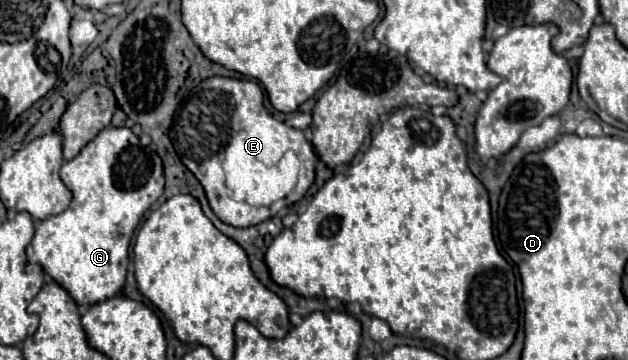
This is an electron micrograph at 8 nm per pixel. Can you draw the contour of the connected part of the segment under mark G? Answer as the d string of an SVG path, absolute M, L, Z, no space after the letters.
M109 126L101 130L73 160L65 162L61 168L61 180L73 192L71 200L71 218L65 212L49 216L35 226L35 236L27 246L29 266L41 264L43 270L61 284L77 304L97 304L107 298L113 298L121 292L127 276L129 266L129 244L133 238L135 228L139 226L143 214L151 208L151 204L163 194L165 178L163 178L163 164L157 152L143 148L139 138L133 134L131 128L115 128Z

